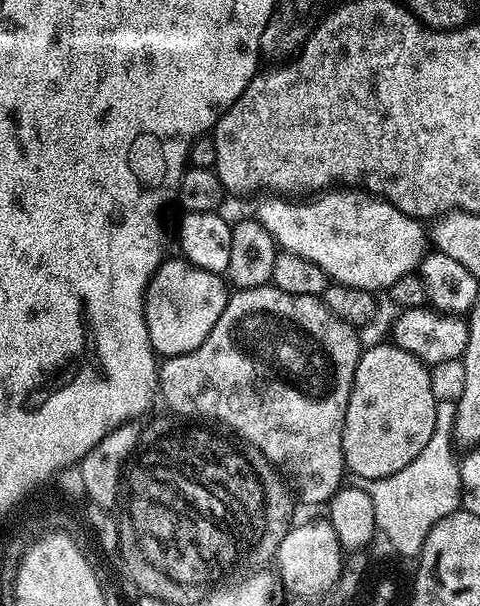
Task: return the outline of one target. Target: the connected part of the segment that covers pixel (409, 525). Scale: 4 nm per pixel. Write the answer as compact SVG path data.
M455 402L438 403L436 411L436 427L432 431L432 439L428 439L428 444L424 446L424 451L408 463L401 471L396 471L396 475L388 475L384 479L364 479L357 478L356 484L360 489L366 489L372 499L372 508L376 511L377 532L386 536L386 541L402 557L417 558L424 547L424 539L428 539L428 531L444 519L444 515L452 515L462 503L462 484L460 483L459 458L454 458L456 446L452 440L454 436L454 406Z

